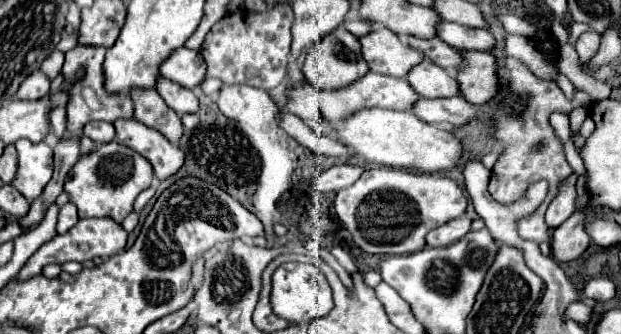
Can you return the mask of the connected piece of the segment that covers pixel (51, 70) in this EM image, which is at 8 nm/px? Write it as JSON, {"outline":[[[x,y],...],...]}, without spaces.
{"outline":[[[54,49],[54,53],[50,53],[50,57],[46,57],[46,61],[42,63],[42,71],[50,79],[54,79],[58,75],[58,71],[62,69],[62,63],[64,63],[64,53],[58,51],[58,49]]]}

